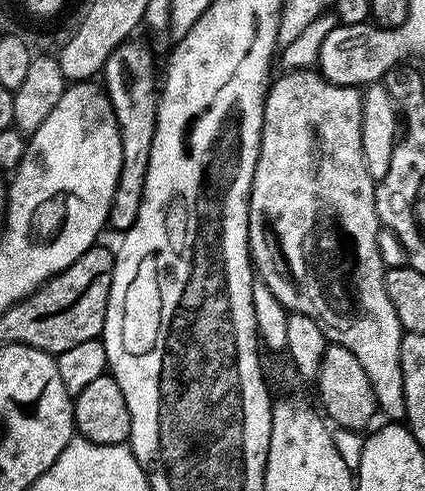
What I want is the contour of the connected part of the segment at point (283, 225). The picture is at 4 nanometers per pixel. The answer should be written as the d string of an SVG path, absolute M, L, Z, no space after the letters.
M288 70L278 80L269 83L264 97L264 117L262 118L262 138L258 166L254 170L254 182L248 207L248 251L252 253L252 266L259 283L264 284L278 298L278 302L289 313L297 312L310 318L322 330L325 341L346 346L354 358L358 358L366 378L374 386L374 398L379 415L388 422L400 422L406 417L406 398L402 390L402 366L400 365L400 347L405 331L400 327L398 314L394 314L394 305L386 294L384 273L386 267L379 256L378 238L382 231L380 219L376 217L376 184L369 173L369 164L365 162L362 144L363 98L359 87L347 88L341 84L332 84L316 70Z

